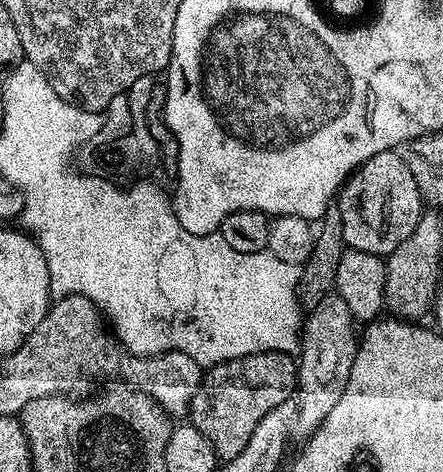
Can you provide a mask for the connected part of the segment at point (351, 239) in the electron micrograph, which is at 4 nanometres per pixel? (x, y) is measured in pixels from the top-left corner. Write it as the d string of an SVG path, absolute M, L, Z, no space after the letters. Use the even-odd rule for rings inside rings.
M396 150L374 154L374 158L361 164L344 181L338 193L338 205L345 245L381 258L387 257L389 252L402 246L410 234L414 234L414 226L418 226L422 211L420 192L408 169L408 161Z

